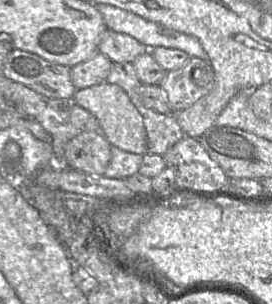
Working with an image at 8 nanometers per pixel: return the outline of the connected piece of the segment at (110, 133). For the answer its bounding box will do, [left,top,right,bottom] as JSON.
[72,82,148,155]

